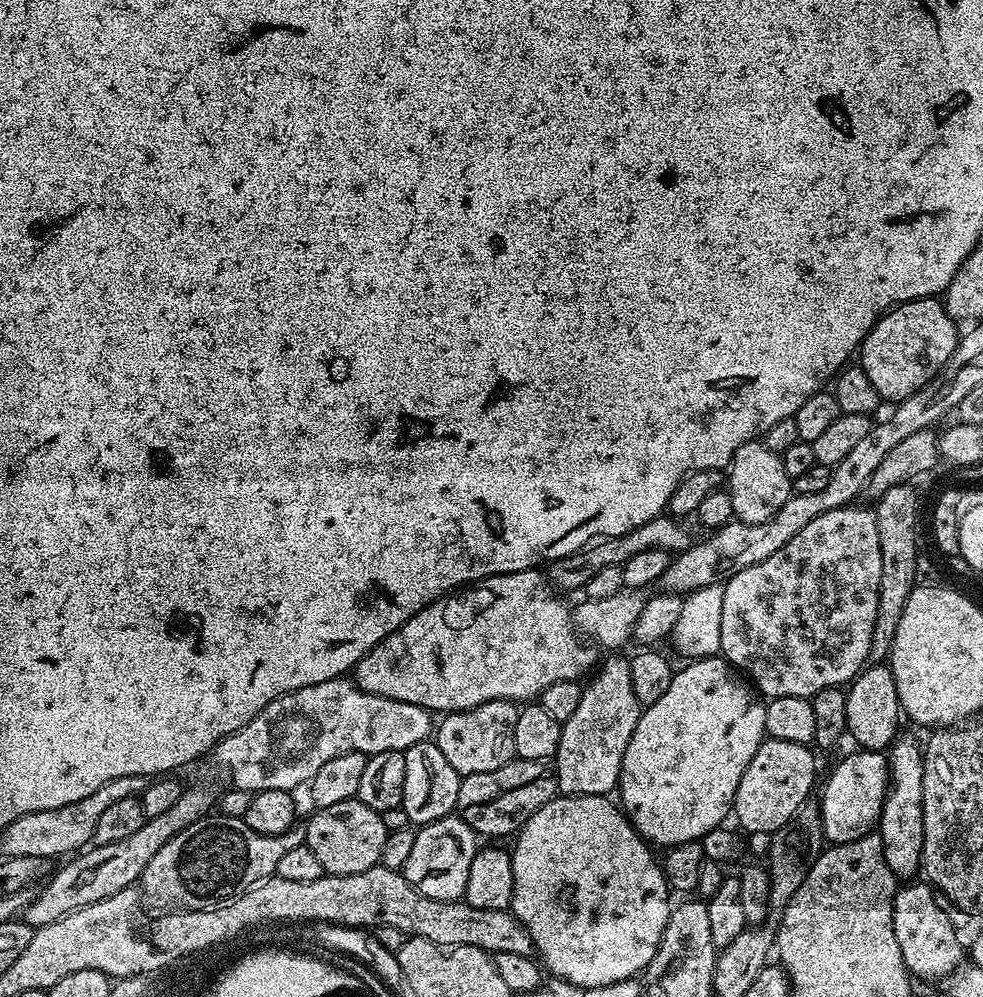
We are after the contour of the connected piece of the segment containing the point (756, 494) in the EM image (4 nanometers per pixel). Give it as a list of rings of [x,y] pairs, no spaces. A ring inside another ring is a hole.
[[[752,440],[748,444],[743,444],[734,454],[732,463],[726,472],[726,490],[730,494],[730,502],[734,502],[735,519],[751,524],[766,522],[770,518],[774,518],[774,514],[778,514],[778,510],[782,510],[784,503],[794,495],[793,480],[786,474],[786,466],[782,466],[780,458],[781,453],[770,450],[760,440]]]

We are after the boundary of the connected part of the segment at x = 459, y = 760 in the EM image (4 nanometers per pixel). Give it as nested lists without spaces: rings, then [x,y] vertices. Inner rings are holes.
[[[495,700],[466,712],[447,713],[435,729],[434,742],[461,777],[498,770],[498,766],[506,766],[516,756],[514,722],[518,722],[519,713],[520,708],[511,700]]]

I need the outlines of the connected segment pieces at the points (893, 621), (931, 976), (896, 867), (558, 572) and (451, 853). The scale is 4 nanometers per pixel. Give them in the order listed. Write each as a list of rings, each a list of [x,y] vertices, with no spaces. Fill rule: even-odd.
[[[911,483],[890,486],[875,501],[874,511],[878,522],[878,546],[882,550],[882,582],[878,598],[878,618],[874,624],[874,638],[870,642],[869,661],[884,662],[889,659],[892,650],[892,639],[898,630],[898,618],[906,610],[906,602],[915,580],[916,547],[916,492]]]
[[[908,882],[905,886],[897,887],[896,897],[894,898],[894,935],[898,937],[898,950],[902,950],[902,958],[904,965],[908,967],[909,973],[913,977],[922,980],[940,980],[947,981],[948,977],[961,967],[966,960],[966,944],[960,941],[961,933],[953,926],[946,914],[942,910],[942,906],[938,906],[936,901],[937,893],[931,884],[927,882],[919,882],[920,884],[912,884],[916,882]]]
[[[901,735],[887,753],[888,793],[884,795],[884,805],[880,811],[878,831],[882,838],[882,850],[886,866],[897,878],[912,878],[921,871],[922,842],[922,774],[924,754],[921,741],[912,736]],[[908,876],[908,877],[904,877]]]
[[[661,514],[650,518],[650,522],[642,522],[642,526],[634,526],[626,534],[617,536],[606,536],[591,544],[586,548],[579,548],[574,554],[563,556],[551,561],[547,565],[546,575],[553,588],[561,593],[579,593],[598,574],[598,570],[606,570],[606,566],[622,566],[634,558],[634,554],[642,554],[642,550],[662,550],[669,554],[684,552],[694,543],[692,532],[687,528],[683,519],[671,514]]]
[[[458,814],[444,816],[441,820],[435,820],[423,825],[416,832],[414,846],[410,850],[410,858],[406,858],[406,866],[403,874],[413,886],[426,898],[438,898],[439,900],[463,900],[466,890],[466,878],[470,878],[470,864],[474,862],[478,851],[478,837],[476,832]]]

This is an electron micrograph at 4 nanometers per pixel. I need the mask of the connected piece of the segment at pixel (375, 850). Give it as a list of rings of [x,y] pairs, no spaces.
[[[361,800],[337,802],[334,806],[316,808],[304,828],[304,843],[314,850],[314,858],[322,862],[322,870],[330,876],[345,876],[346,874],[362,874],[362,870],[370,870],[380,864],[382,846],[386,843],[389,831],[383,825],[381,813],[370,810]]]

